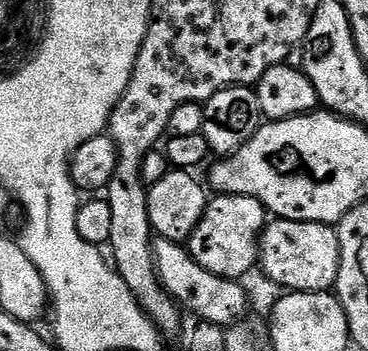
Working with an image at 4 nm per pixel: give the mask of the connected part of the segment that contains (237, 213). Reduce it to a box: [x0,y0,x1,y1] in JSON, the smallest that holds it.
[189,195,266,281]

